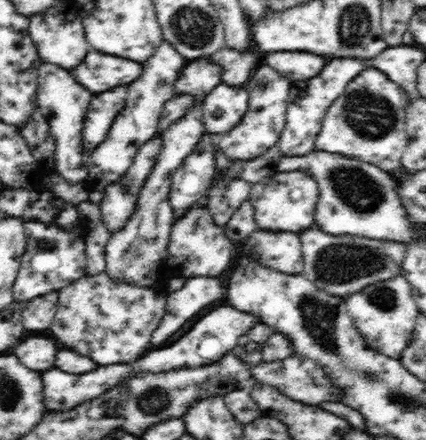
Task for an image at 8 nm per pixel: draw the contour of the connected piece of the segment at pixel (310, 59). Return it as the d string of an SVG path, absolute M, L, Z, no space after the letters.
M273 52L265 56L266 64L277 70L284 78L292 81L308 80L320 74L326 60L314 54L294 52Z

